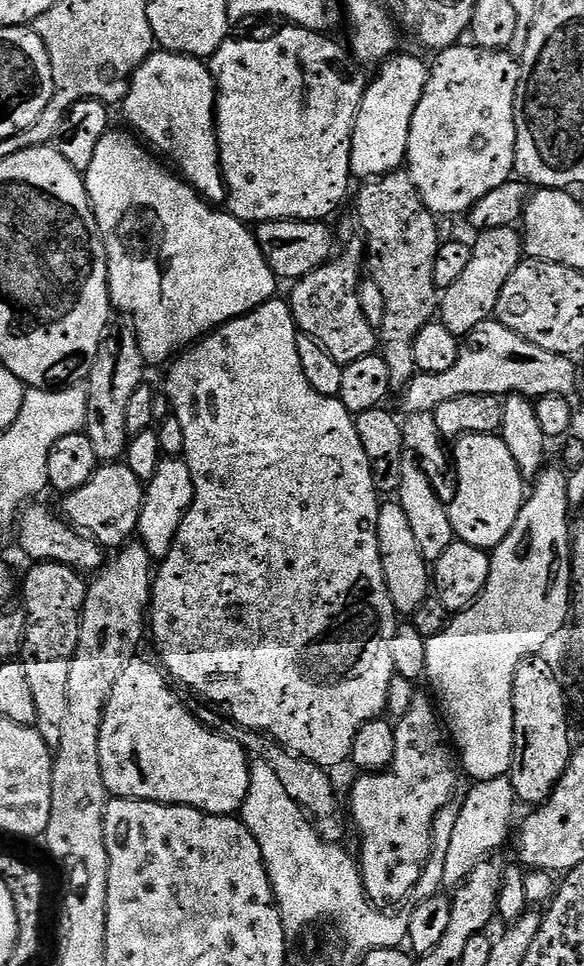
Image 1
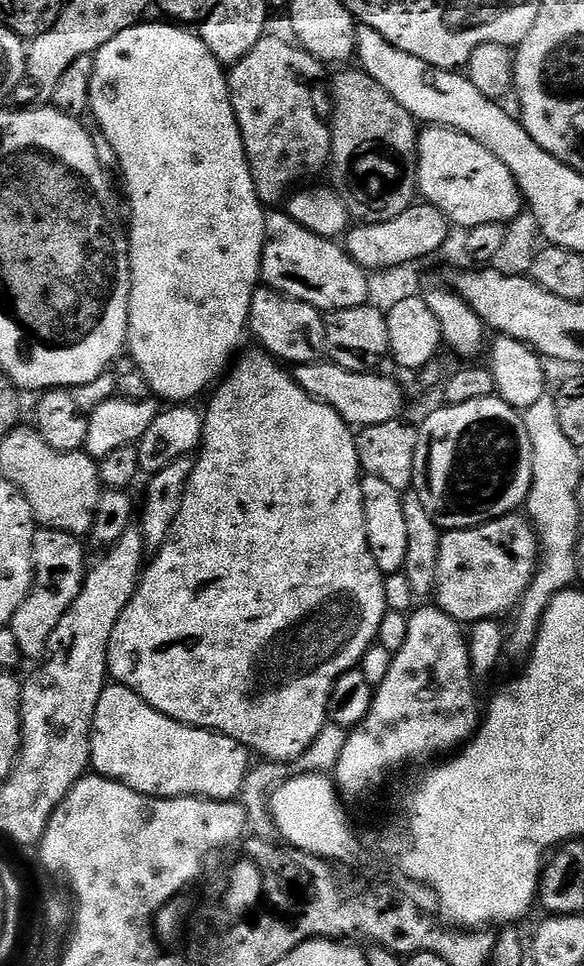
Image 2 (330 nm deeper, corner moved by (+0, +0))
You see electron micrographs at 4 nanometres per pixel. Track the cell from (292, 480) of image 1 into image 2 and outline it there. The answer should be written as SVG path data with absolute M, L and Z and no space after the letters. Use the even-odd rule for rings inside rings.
M263 350L255 351L246 353L244 357L241 355L231 365L227 375L215 385L214 391L211 393L211 396L213 396L212 401L208 404L208 412L203 413L204 436L200 439L200 447L194 456L196 465L190 474L190 482L186 486L186 494L182 498L178 518L174 518L166 542L153 555L156 557L153 560L151 557L150 563L143 569L136 586L136 593L130 598L126 610L122 610L122 614L118 618L118 626L114 626L114 634L110 634L108 674L115 683L134 690L134 694L138 694L150 706L154 706L154 710L158 710L178 722L189 724L192 728L206 728L209 732L220 732L224 736L234 738L242 746L246 746L249 753L256 755L257 752L260 758L265 761L284 766L287 765L289 760L297 760L308 749L310 742L314 742L314 738L318 738L322 726L328 723L328 703L330 702L330 694L334 690L334 682L338 682L338 678L342 678L342 674L353 671L359 665L360 659L366 654L366 650L377 643L378 626L382 626L382 618L390 611L390 606L386 602L386 590L384 589L385 573L378 570L378 562L374 562L374 554L370 554L370 542L366 538L366 510L364 509L364 495L360 485L362 469L353 429L330 406L326 406L321 400L316 400L310 394L306 394L306 390L302 390L302 386L298 386L295 375L281 361L269 356Z

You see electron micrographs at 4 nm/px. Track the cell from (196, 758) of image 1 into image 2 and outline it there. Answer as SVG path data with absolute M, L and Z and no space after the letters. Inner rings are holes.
M112 682L98 698L98 710L92 723L91 771L108 780L130 786L138 794L147 796L199 796L206 800L236 800L250 771L250 753L234 738L206 728L192 728L178 722L150 706L134 690Z

